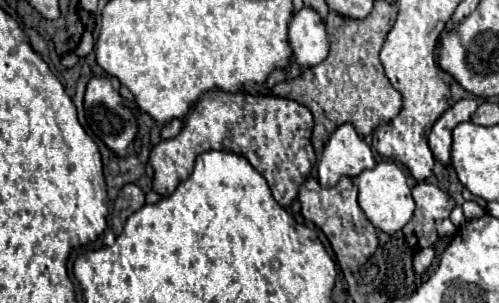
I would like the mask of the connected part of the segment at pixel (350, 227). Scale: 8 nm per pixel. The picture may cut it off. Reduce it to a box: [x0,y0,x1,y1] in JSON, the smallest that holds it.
[298,176,378,272]

